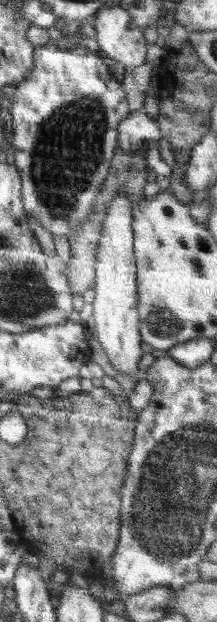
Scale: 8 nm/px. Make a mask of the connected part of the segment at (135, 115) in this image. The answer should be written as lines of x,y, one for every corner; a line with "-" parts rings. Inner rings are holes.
144,108
132,112
126,120
118,124
118,149
124,153
138,154
143,142
160,138
162,136
158,121
148,117

